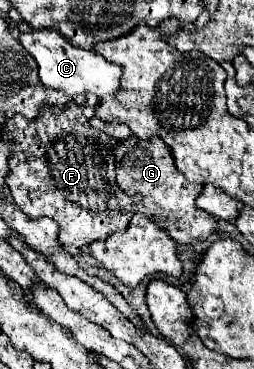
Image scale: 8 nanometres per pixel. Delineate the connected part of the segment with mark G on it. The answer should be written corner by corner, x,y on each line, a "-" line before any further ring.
136,136
122,138
114,146
116,160
116,180
126,194
140,194
142,200
136,204
136,212
164,226
168,236
178,244
204,242
216,230
216,218
198,210
196,198
202,192
202,184
190,184
184,174
172,162
170,150
160,138
140,140

